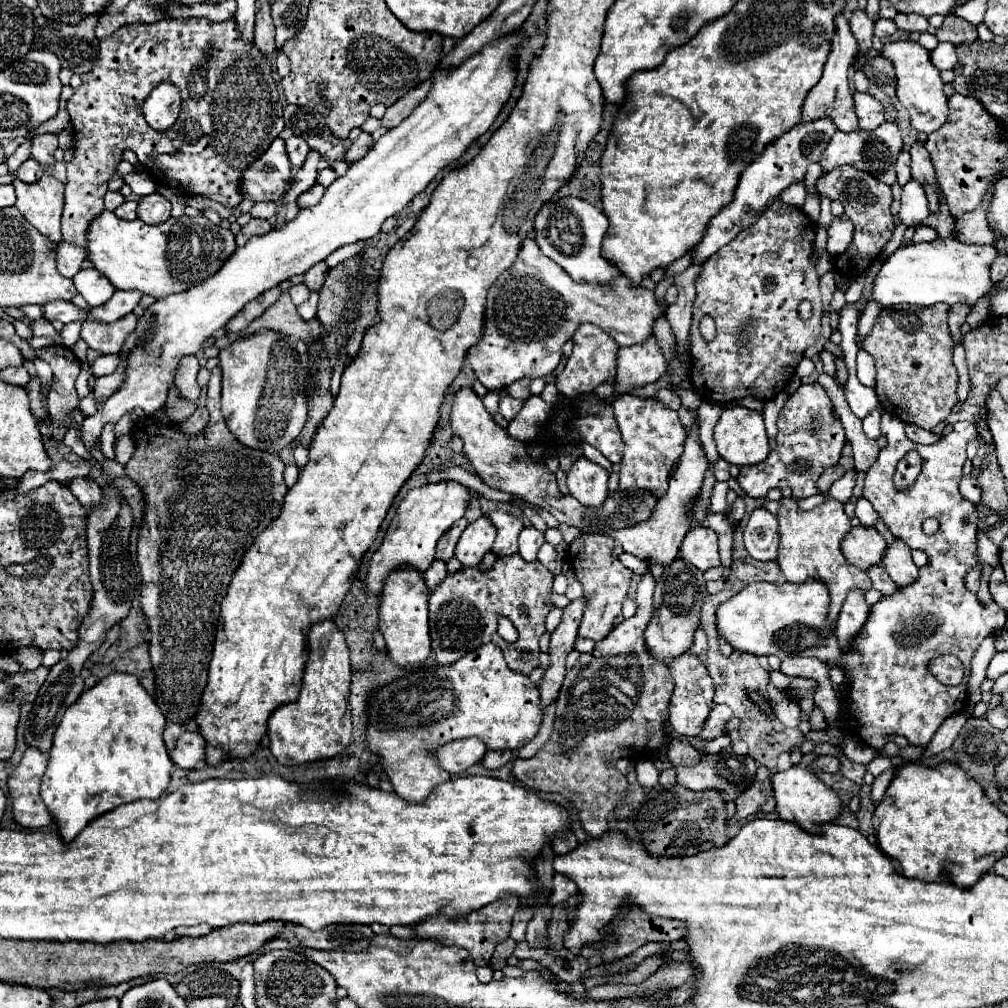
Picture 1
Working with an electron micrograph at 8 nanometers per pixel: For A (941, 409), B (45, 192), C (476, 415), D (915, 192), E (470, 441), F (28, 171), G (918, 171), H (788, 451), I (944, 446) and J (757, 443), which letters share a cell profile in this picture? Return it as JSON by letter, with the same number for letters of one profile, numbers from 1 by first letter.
{"A":1,"B":2,"C":3,"D":4,"E":3,"F":5,"G":6,"H":7,"I":8,"J":9}

